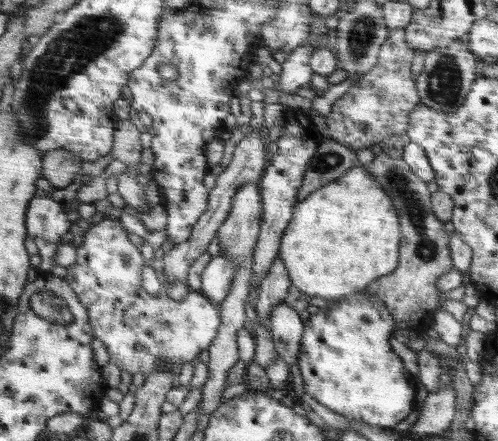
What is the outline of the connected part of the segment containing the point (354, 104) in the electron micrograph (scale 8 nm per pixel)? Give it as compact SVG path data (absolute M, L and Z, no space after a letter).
M397 28L389 36L380 50L380 66L364 73L344 96L333 103L332 112L324 115L326 132L332 140L350 149L371 148L393 134L406 133L414 104L420 98L418 87L412 80L412 46L407 42L405 29Z

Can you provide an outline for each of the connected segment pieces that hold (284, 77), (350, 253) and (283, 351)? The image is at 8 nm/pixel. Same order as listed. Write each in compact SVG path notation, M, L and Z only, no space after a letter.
M307 41L298 46L290 58L282 63L282 71L280 81L276 83L276 91L288 94L300 93L300 86L304 86L306 82L311 81L313 70L311 69L310 61L314 49L318 49L319 42L311 46Z
M355 166L334 182L317 188L302 202L295 204L293 217L280 239L279 255L288 271L291 284L303 296L320 296L334 302L362 291L372 280L390 274L398 267L400 245L400 226L391 198L364 167Z
M281 302L269 314L270 330L277 356L282 358L291 367L299 362L301 352L301 339L304 322L295 308L287 302Z

